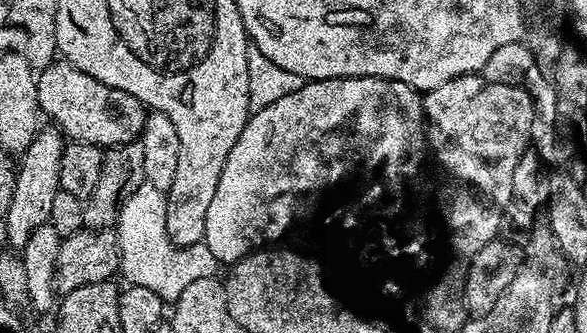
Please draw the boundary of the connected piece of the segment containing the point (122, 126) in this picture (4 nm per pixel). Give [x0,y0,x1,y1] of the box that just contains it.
[36,59,148,147]

